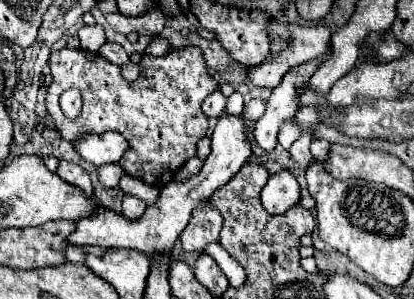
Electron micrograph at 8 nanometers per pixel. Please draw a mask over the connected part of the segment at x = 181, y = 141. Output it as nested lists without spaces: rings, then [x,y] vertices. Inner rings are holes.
[[[195,45],[173,49],[165,57],[145,55],[141,59],[141,75],[133,83],[121,77],[119,65],[109,63],[99,53],[87,53],[83,49],[63,47],[51,53],[49,67],[53,79],[45,105],[61,137],[75,141],[97,131],[123,133],[129,139],[129,149],[121,159],[121,167],[127,175],[147,185],[163,187],[171,181],[181,165],[195,155],[197,141],[207,135],[209,123],[207,117],[203,117],[201,103],[219,89],[219,83],[209,75],[203,51]],[[71,87],[81,89],[83,95],[83,111],[75,121],[67,119],[59,107],[59,95]]]

